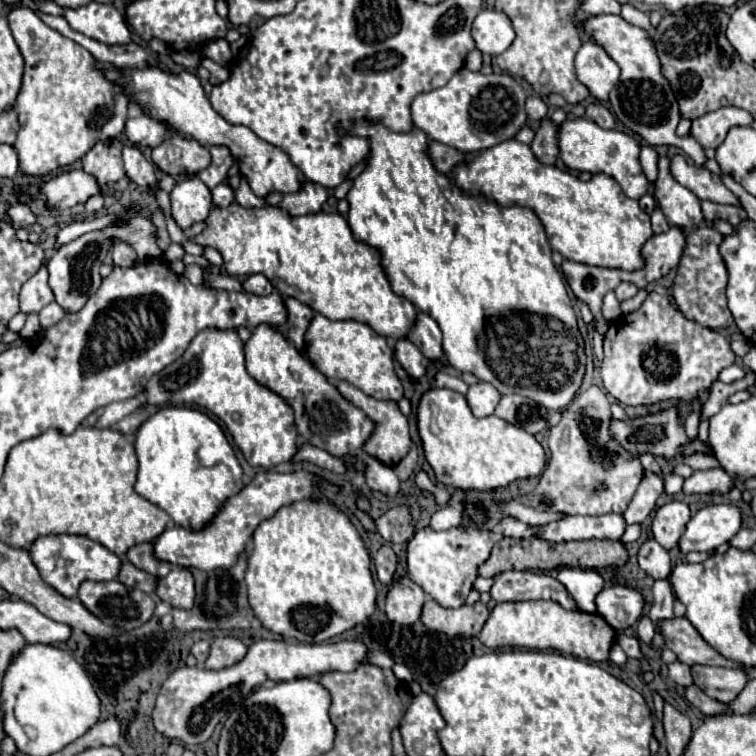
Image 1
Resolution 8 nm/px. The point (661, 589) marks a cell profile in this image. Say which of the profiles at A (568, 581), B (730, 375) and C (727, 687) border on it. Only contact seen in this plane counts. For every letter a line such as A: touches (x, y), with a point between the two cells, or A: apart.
A: apart
B: apart
C: apart

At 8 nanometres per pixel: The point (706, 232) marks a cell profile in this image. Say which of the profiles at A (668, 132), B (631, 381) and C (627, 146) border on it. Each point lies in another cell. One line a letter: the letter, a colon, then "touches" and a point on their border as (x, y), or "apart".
A: apart
B: touches (697, 322)
C: apart

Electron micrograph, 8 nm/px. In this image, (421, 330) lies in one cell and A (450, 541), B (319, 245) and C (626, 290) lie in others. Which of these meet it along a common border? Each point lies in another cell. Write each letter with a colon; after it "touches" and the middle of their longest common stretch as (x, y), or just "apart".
A: apart
B: touches (412, 325)
C: apart

